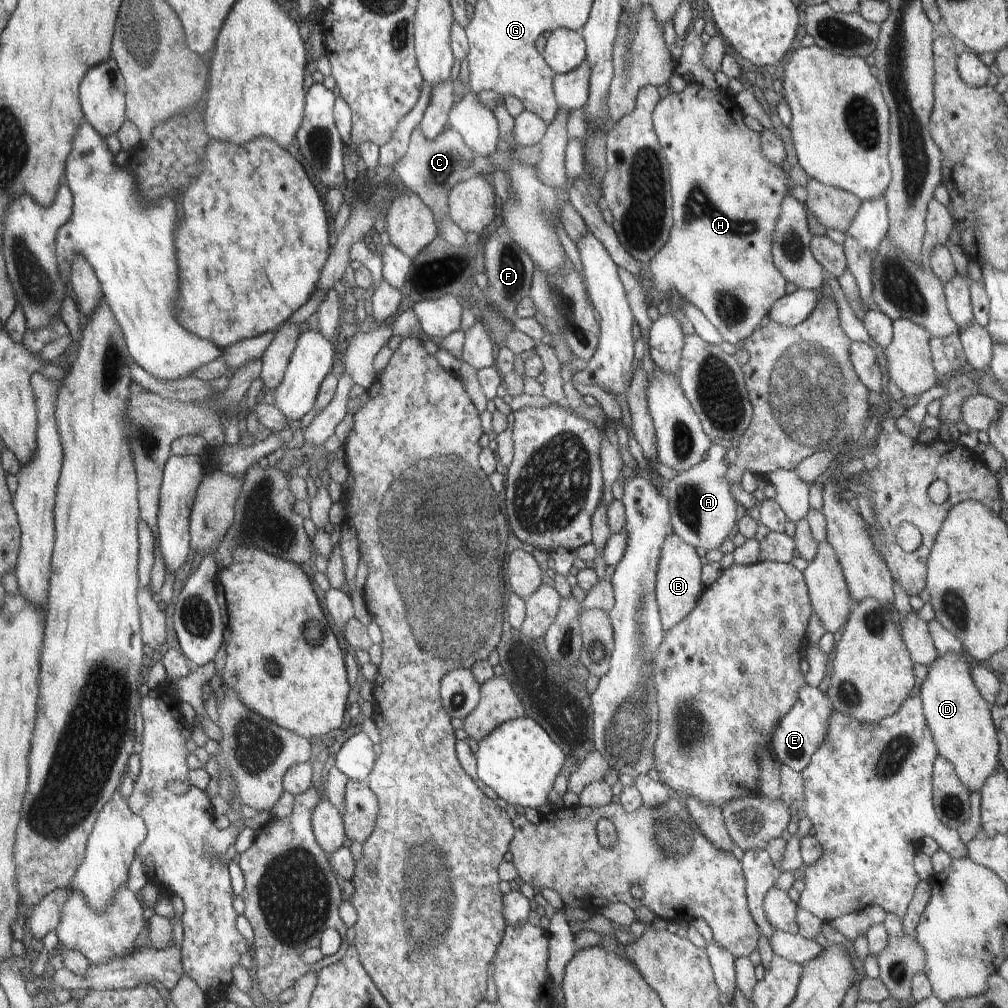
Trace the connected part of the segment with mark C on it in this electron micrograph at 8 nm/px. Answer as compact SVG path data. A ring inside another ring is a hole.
M416 126L412 130L406 154L398 160L398 164L394 164L393 171L398 174L400 182L407 190L416 194L426 204L426 208L431 209L438 225L442 218L449 216L448 194L456 184L465 181L471 175L470 164L474 158L474 150L466 146L466 142L456 130L447 127L434 140L428 140L420 132L420 126Z

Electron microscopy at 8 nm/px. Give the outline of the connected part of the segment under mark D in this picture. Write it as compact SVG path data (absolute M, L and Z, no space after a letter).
M966 655L936 656L928 666L928 674L920 688L924 716L938 748L940 757L954 766L954 772L970 792L980 792L984 782L998 769L998 732L989 705L972 682L970 667L973 663Z

